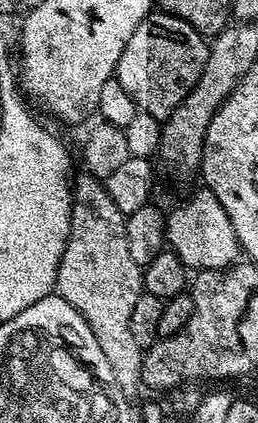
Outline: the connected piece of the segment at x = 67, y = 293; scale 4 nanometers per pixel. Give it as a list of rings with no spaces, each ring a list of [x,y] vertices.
[[[90,173],[76,174],[73,179],[71,196],[71,228],[65,245],[65,253],[59,262],[55,291],[73,309],[77,309],[85,317],[89,329],[93,329],[93,337],[97,337],[97,345],[101,345],[101,353],[105,353],[105,361],[109,361],[109,369],[113,369],[113,377],[121,389],[121,393],[134,397],[141,391],[139,373],[143,368],[144,348],[133,341],[133,329],[129,329],[129,321],[133,317],[133,305],[137,305],[137,297],[144,295],[143,267],[129,254],[129,241],[125,238],[127,216],[120,213],[117,205],[113,205],[113,197],[109,197],[104,180],[96,179]]]

